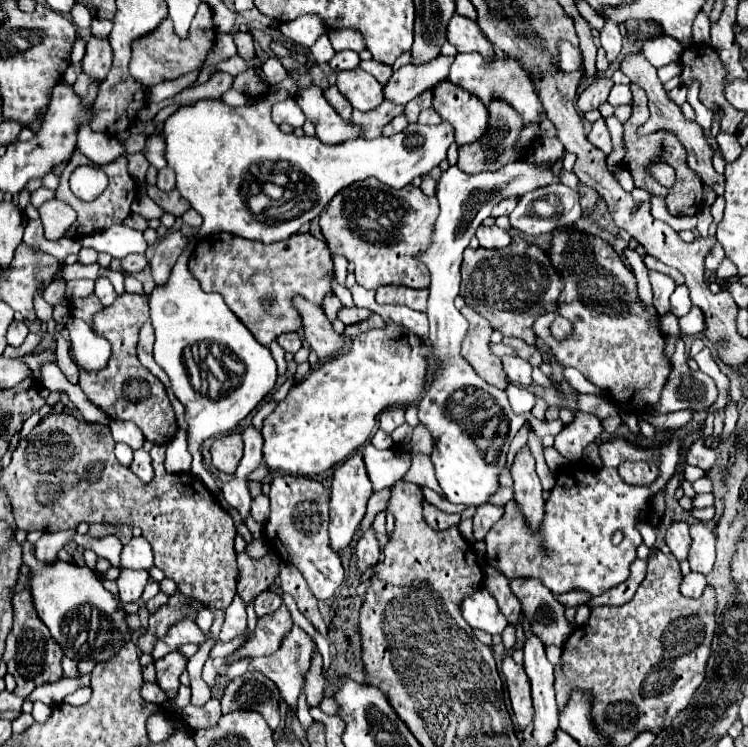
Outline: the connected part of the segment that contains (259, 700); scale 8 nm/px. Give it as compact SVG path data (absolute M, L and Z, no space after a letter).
M245 672L227 684L221 698L221 712L257 710L265 722L275 730L279 726L279 692L277 686L261 676L261 672Z

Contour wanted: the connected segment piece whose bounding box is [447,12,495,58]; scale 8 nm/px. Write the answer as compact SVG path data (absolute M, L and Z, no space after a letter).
M457 12L453 14L453 18L447 24L447 42L453 44L457 52L479 52L485 58L495 56L491 42L483 36L479 24Z

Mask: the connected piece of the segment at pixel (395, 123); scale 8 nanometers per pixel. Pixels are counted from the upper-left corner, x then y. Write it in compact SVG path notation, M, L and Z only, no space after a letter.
M401 114L401 116L397 116L395 120L391 120L391 122L389 122L389 126L385 126L385 130L383 130L383 136L391 136L391 134L397 134L397 132L405 130L407 126L409 126L409 120L405 120L405 116Z

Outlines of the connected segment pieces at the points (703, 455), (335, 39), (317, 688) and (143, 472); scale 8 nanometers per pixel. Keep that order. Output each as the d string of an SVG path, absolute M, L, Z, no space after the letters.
M703 437L699 438L687 452L687 464L691 466L699 466L703 470L711 468L715 464L717 456L715 456L715 450L713 448L707 448L705 446L705 439Z
M337 28L337 30L329 30L327 32L331 46L339 52L339 50L355 50L361 52L365 50L365 40L361 38L359 30L353 28Z
M315 652L311 668L309 668L307 676L305 676L305 694L307 694L307 704L309 706L317 706L321 702L321 698L323 698L325 680L323 680L321 672L323 672L323 660L321 660L321 654Z
M137 450L131 470L143 480L143 482L151 482L153 480L153 466L151 466L151 456L145 450Z

